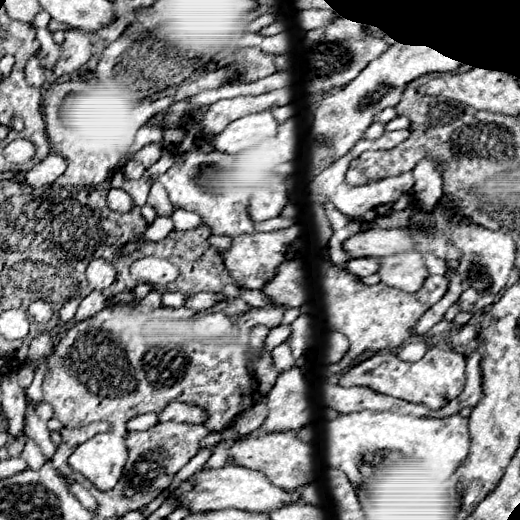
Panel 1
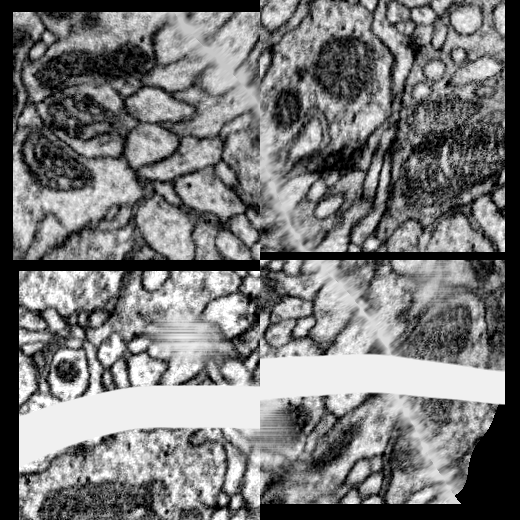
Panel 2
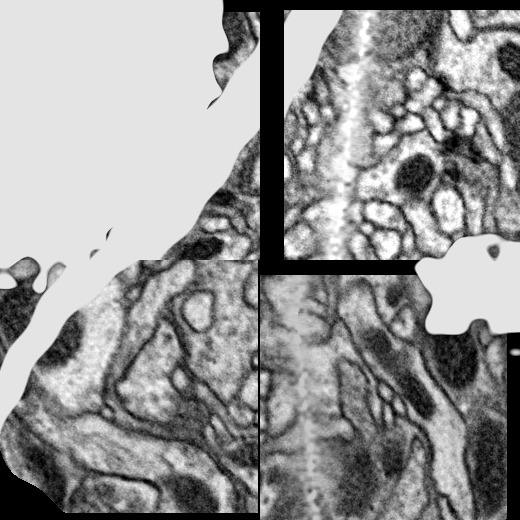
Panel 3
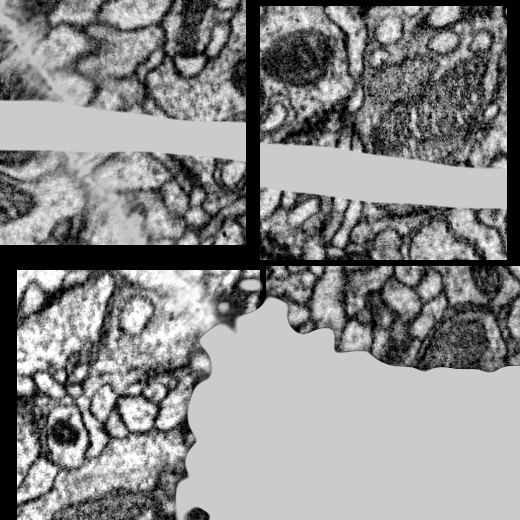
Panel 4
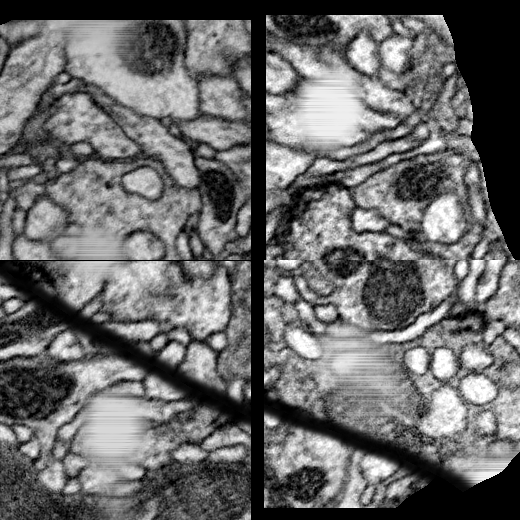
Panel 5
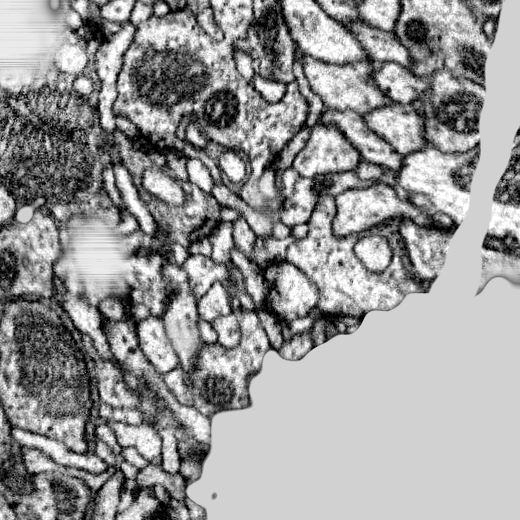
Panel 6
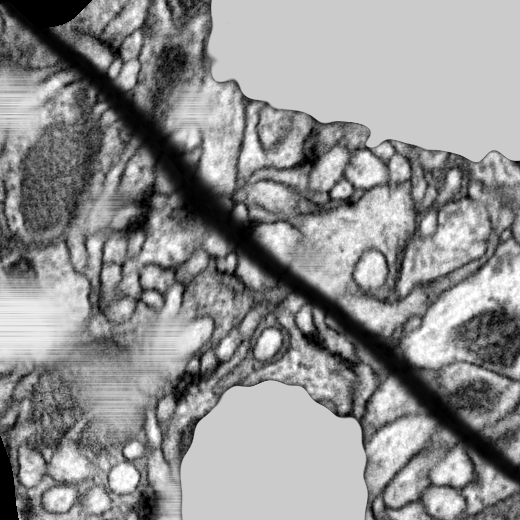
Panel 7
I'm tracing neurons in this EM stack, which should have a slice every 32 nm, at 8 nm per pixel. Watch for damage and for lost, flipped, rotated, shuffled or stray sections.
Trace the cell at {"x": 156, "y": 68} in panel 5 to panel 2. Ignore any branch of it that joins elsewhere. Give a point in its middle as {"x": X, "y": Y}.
{"x": 41, "y": 174}

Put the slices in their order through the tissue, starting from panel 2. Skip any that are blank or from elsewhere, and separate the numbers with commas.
2, 4, 6, 7, 1, 3, 5

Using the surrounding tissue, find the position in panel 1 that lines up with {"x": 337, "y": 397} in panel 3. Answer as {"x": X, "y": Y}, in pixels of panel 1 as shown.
{"x": 394, "y": 177}

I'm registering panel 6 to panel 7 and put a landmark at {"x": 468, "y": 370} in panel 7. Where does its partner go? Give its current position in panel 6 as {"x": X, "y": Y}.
{"x": 467, "y": 143}

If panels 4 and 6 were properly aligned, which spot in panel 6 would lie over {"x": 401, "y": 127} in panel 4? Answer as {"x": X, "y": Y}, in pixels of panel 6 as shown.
{"x": 58, "y": 152}

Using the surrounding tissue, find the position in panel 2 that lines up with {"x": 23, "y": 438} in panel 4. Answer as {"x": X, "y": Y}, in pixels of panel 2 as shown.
{"x": 25, "y": 373}

